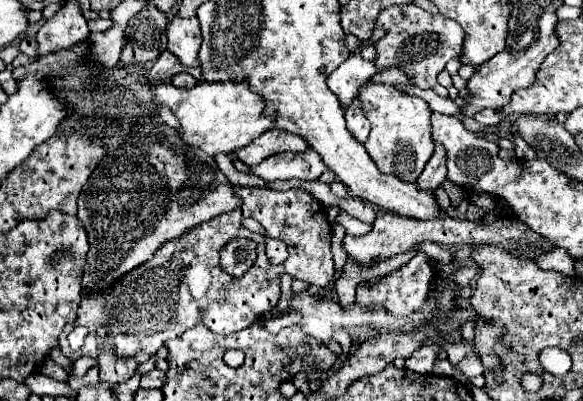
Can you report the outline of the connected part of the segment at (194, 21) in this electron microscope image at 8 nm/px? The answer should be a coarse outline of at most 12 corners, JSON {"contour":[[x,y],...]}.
{"contour":[[198,18],[168,24],[168,50],[182,66],[200,66]]}

